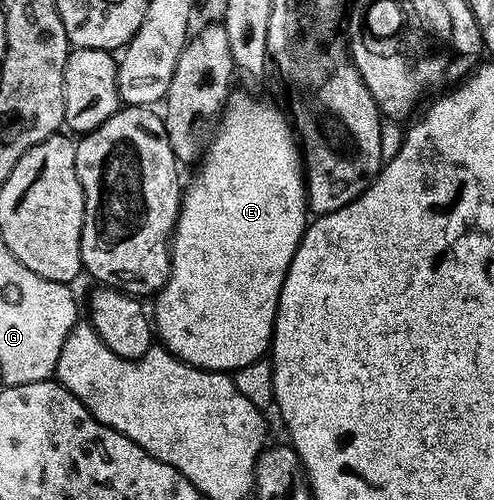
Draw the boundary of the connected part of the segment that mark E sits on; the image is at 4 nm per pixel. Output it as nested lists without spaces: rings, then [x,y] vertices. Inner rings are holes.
[[[238,93],[232,94],[227,100],[222,115],[217,120],[217,130],[208,142],[203,158],[194,168],[195,176],[191,184],[186,184],[181,195],[179,216],[175,222],[175,234],[171,236],[171,273],[167,276],[167,283],[163,290],[154,296],[155,315],[153,311],[153,327],[157,332],[157,339],[162,346],[173,352],[181,361],[190,367],[200,367],[206,371],[222,369],[227,373],[234,373],[245,365],[257,361],[270,348],[271,333],[275,330],[275,310],[279,304],[281,285],[287,276],[289,265],[295,256],[295,250],[303,239],[309,222],[307,206],[307,180],[303,169],[303,157],[296,140],[293,138],[293,127],[288,116],[283,115],[275,107],[266,107],[263,103],[254,103]]]

